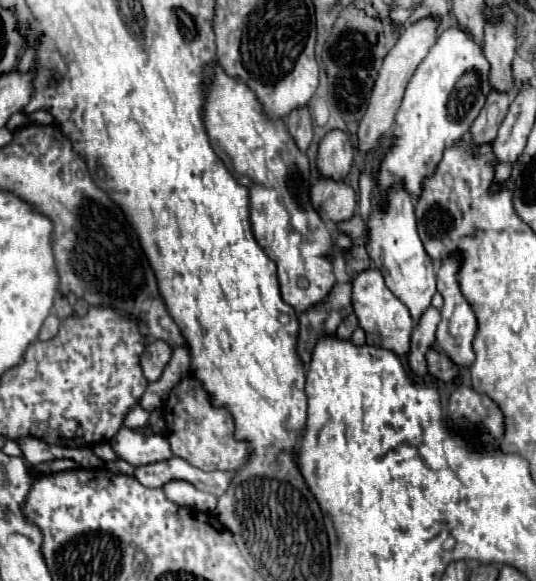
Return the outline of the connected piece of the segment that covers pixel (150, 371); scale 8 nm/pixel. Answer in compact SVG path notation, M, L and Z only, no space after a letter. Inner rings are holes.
M154 340L146 346L146 352L142 354L142 370L148 382L156 382L162 376L162 370L168 366L170 356L172 348L162 340Z

